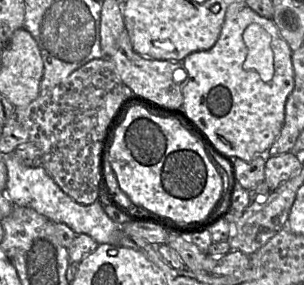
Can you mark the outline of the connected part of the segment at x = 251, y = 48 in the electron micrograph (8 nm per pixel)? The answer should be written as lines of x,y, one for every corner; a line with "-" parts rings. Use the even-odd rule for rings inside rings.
249,24
243,33
247,56
243,63
245,70
255,70
261,80
268,82
274,75
274,54
267,31
259,24

